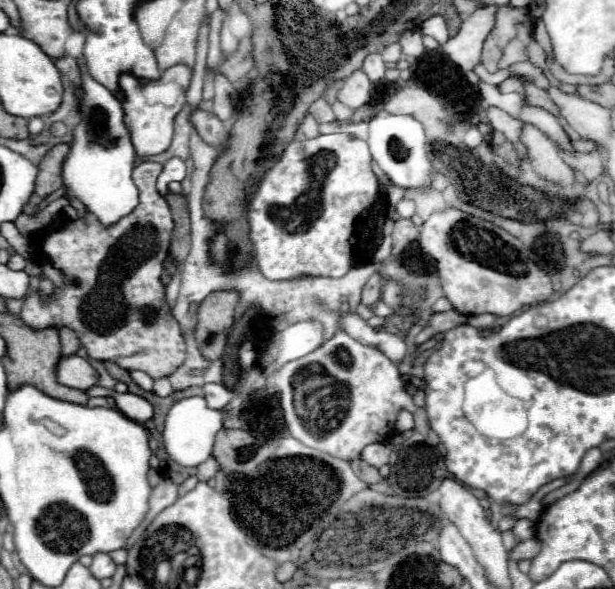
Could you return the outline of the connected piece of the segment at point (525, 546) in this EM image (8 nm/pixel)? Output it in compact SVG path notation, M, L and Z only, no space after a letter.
M531 537L527 541L521 541L517 543L517 547L509 553L509 557L513 561L519 561L519 559L533 559L537 553L539 553L541 545L539 545L539 539L537 537Z

